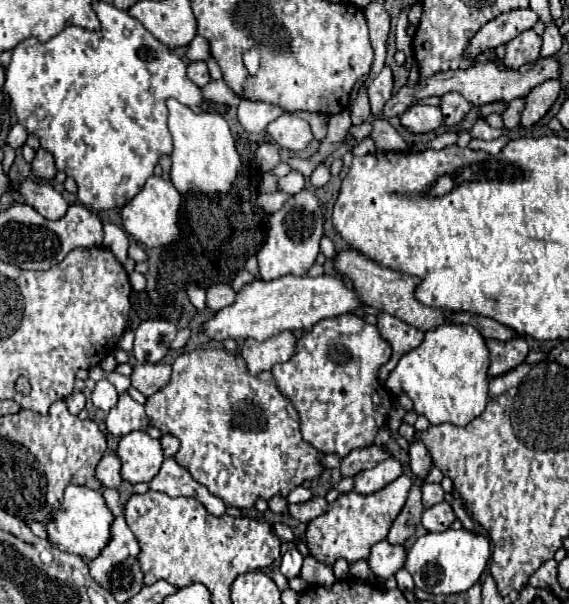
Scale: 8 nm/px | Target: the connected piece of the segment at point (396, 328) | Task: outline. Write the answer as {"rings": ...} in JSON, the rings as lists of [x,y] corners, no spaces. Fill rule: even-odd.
{"rings":[[[380,313],[378,329],[380,329],[382,337],[392,345],[392,357],[386,365],[380,367],[380,375],[378,375],[380,381],[384,383],[388,379],[388,375],[392,373],[392,367],[396,367],[396,363],[400,361],[400,355],[406,355],[408,351],[412,351],[412,347],[418,347],[424,341],[424,331],[420,331],[388,313]]]}

